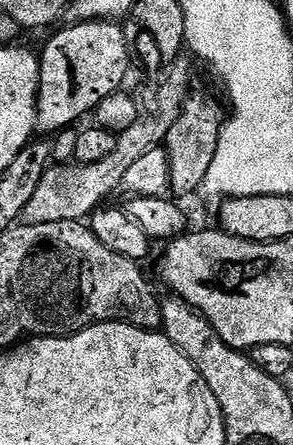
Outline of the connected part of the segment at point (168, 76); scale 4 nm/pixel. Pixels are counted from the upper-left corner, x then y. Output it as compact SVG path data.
M187 55L176 57L162 72L152 76L155 77L152 81L147 81L140 87L135 97L137 120L129 126L129 131L116 136L112 154L88 165L55 163L48 167L33 194L33 199L24 207L22 224L65 223L90 218L91 214L106 202L103 200L114 189L118 190L122 186L125 174L149 151L160 148L166 142L169 131L173 131L173 123L177 123L177 115L181 115L187 96L193 91L190 60L192 61L192 58Z

